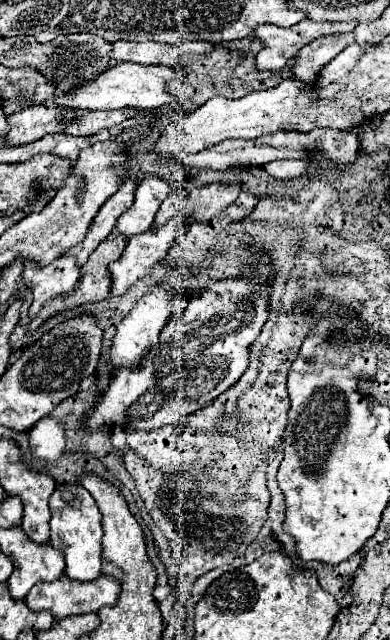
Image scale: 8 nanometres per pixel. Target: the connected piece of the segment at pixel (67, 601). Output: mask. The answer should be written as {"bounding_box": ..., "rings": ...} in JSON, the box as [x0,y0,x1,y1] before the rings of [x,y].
{"bounding_box":[25,575,119,619],"rings":[[[101,575],[99,579],[91,583],[79,583],[71,581],[69,577],[61,577],[53,583],[37,583],[29,591],[25,605],[31,611],[49,611],[55,619],[67,619],[73,615],[85,615],[85,613],[97,613],[103,605],[115,605],[119,599],[119,583],[113,577]]]}

